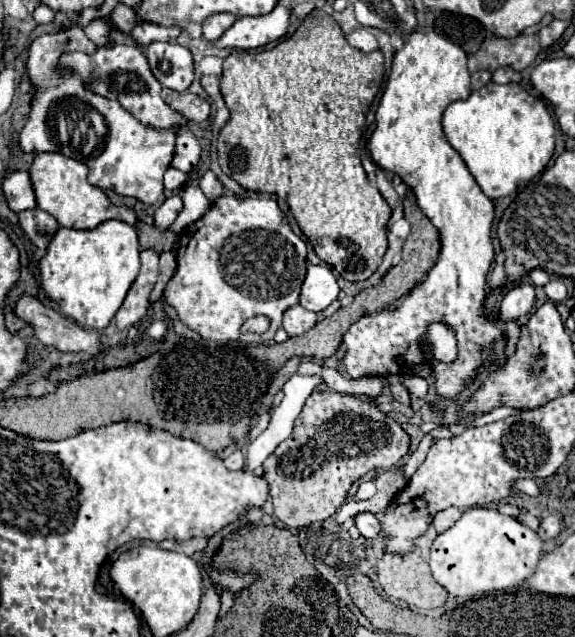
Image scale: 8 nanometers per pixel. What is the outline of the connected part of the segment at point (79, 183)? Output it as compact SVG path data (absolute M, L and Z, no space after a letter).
M37 153L31 167L29 167L31 183L37 197L37 207L51 213L61 227L71 229L93 229L107 219L121 219L129 225L137 225L139 213L135 209L111 205L107 195L87 183L87 167L77 159L69 159L61 153Z

